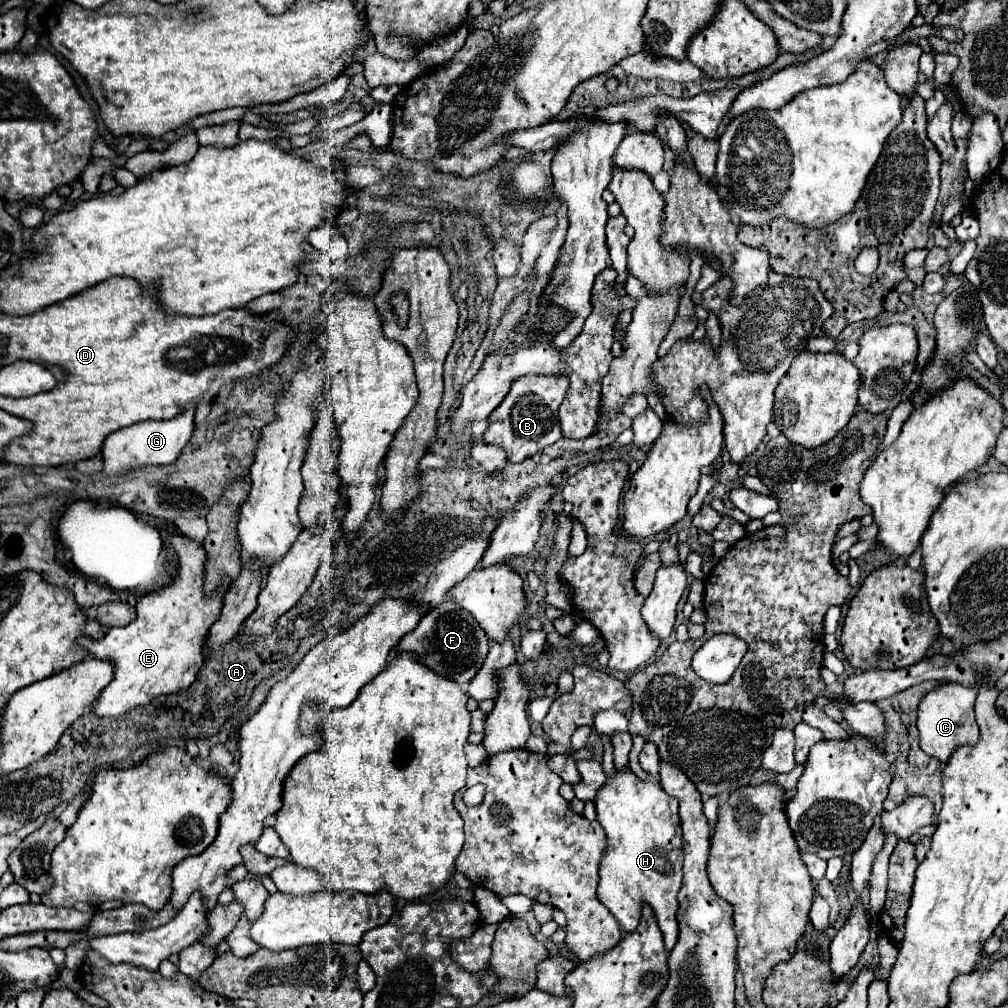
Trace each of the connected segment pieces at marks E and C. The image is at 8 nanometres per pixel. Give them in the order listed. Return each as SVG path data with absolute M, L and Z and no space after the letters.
M170 536L170 546L178 556L176 576L166 588L148 592L138 600L136 622L122 628L110 628L102 640L80 638L82 646L90 650L92 656L102 660L108 658L116 666L114 680L102 690L94 706L98 716L122 716L160 694L188 688L202 668L202 646L206 646L210 626L218 620L222 598L210 596L210 600L206 600L206 592L202 592L202 568L206 566L202 542L186 536Z
M940 684L930 690L918 706L918 732L920 732L920 748L936 756L940 762L948 762L952 752L962 744L978 742L978 724L974 720L974 700L978 688L968 688L962 684Z

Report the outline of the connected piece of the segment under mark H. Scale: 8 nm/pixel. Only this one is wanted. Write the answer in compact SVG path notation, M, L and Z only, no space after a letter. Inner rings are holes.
M630 768L616 770L594 796L596 820L606 832L606 850L600 858L598 900L620 922L624 932L634 932L642 904L648 902L671 952L678 938L676 894L682 886L682 830L676 824L678 800L668 796L652 778L638 778ZM666 816L672 816L666 820Z

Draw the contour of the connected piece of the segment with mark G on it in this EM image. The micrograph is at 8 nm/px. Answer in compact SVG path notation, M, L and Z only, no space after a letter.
M182 412L182 416L176 416L174 420L148 420L132 424L130 428L122 428L104 440L102 446L104 474L122 476L130 468L142 468L148 464L170 464L180 456L192 432L194 432L194 412Z

